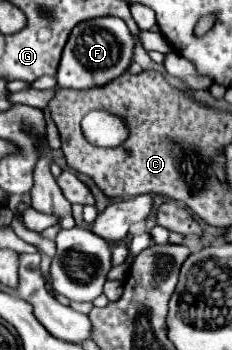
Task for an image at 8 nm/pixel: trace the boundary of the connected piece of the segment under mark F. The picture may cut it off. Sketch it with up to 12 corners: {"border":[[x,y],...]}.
{"border":[[121,18],[81,22],[57,86],[109,84],[127,72],[135,38]]}

